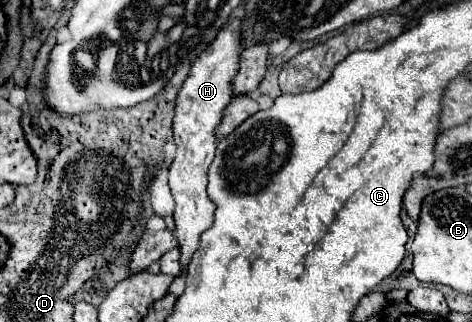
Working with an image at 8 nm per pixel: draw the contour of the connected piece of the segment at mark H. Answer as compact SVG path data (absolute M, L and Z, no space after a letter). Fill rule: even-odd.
M231 17L231 21L221 29L211 45L193 61L193 67L177 95L175 117L173 117L173 137L177 145L177 155L169 167L169 187L175 199L175 237L181 243L181 267L185 269L191 261L199 235L213 225L215 205L207 197L207 171L215 157L217 137L215 129L223 119L223 109L233 99L231 79L239 71L239 53L243 53L243 33L239 17Z

